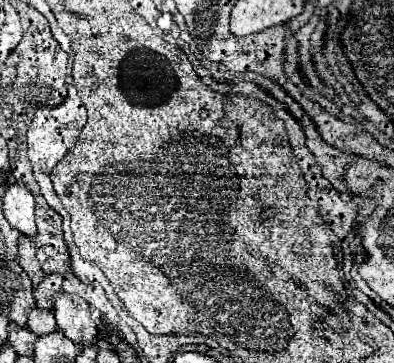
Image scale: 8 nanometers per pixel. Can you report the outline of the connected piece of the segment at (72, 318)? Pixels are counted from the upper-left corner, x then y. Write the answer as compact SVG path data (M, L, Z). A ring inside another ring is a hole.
M59 293L55 297L55 319L57 319L57 327L77 347L95 347L97 325L91 319L91 309L85 299L77 295Z

